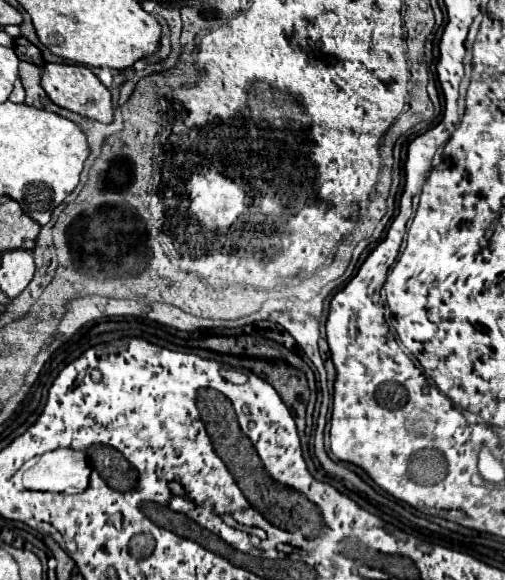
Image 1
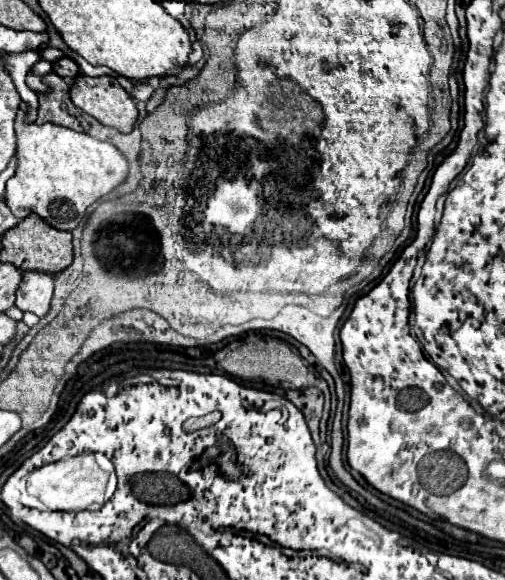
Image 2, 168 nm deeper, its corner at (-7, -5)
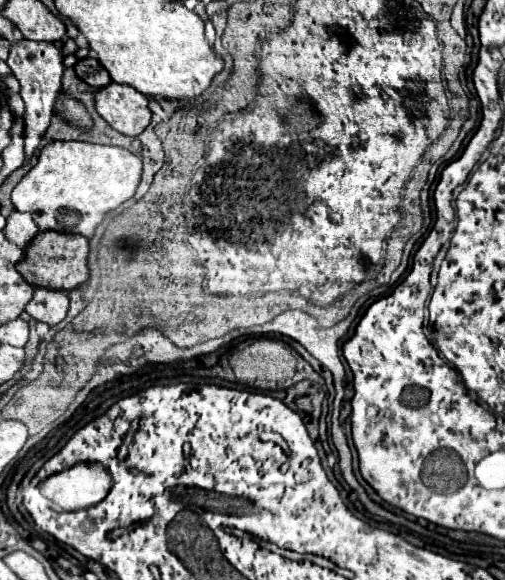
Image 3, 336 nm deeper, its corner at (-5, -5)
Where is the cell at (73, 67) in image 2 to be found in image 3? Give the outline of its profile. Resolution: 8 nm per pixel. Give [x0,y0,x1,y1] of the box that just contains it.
[74,58,112,90]

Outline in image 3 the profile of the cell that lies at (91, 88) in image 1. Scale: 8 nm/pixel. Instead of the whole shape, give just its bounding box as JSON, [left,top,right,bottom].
[96,84,152,136]

